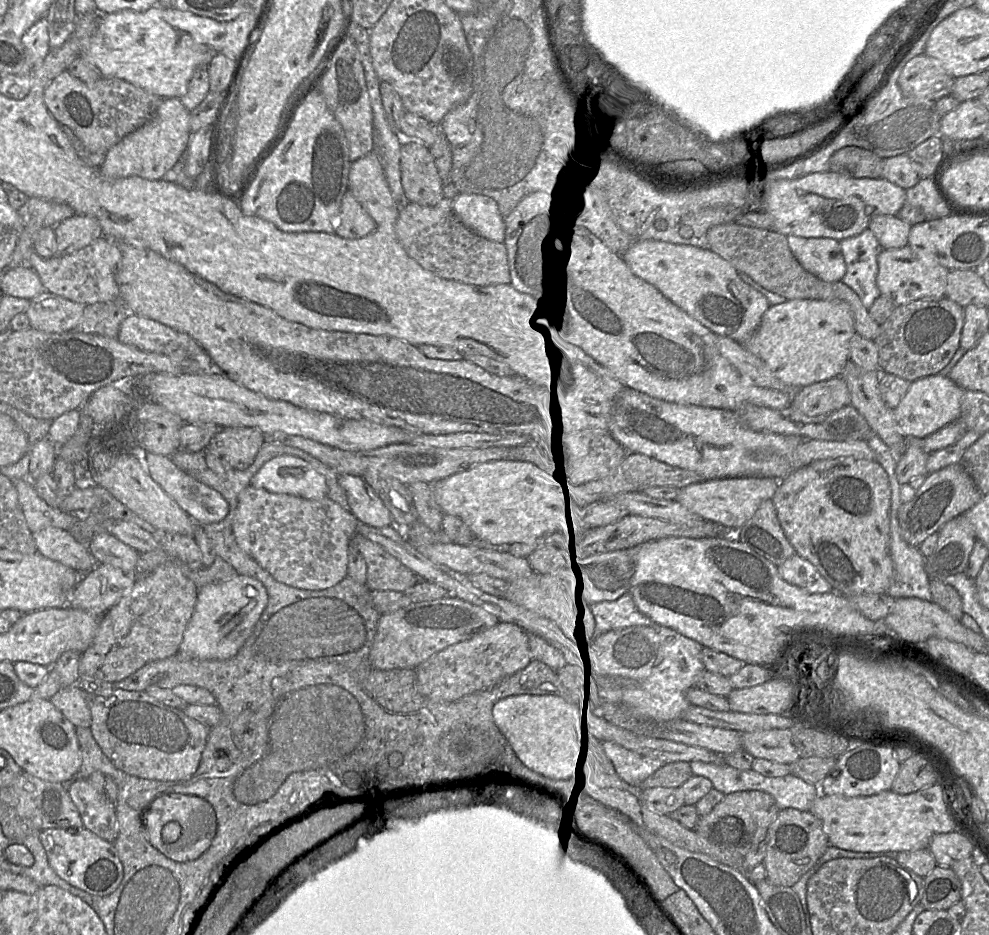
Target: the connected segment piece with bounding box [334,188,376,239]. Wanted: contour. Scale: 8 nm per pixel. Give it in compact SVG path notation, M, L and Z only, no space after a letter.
M348 188L341 201L334 234L346 239L359 239L369 235L375 229L375 221Z

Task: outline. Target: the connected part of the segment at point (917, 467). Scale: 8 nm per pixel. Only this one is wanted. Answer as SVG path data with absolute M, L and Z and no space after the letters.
M908 438L904 451L896 464L896 479L900 485L921 475L927 475L926 462L929 454L922 448L921 439Z

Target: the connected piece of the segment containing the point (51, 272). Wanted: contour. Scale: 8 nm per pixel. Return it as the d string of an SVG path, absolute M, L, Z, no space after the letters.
M102 236L87 246L64 256L43 258L32 252L28 258L29 267L39 275L45 291L71 301L90 305L98 302L119 300L116 271L120 261L120 250L115 241Z

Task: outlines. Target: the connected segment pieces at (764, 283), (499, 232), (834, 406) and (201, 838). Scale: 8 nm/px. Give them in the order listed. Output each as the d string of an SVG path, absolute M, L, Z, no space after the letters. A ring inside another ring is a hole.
M728 223L712 227L707 233L709 249L732 264L739 273L745 273L763 288L787 300L839 300L847 303L853 313L855 333L875 341L879 326L863 306L857 294L847 285L825 282L806 271L791 252L787 236L776 231Z
M457 194L452 199L452 210L460 222L479 236L498 243L505 240L505 219L492 198L479 194Z
M838 376L798 389L788 408L791 419L797 422L810 423L814 422L816 417L830 414L850 403L850 392L847 384L841 376Z
M167 793L158 796L144 813L144 828L149 842L166 857L184 862L194 860L202 855L215 837L215 809L205 799L189 794ZM177 822L181 826L179 838L166 842L162 837L165 824Z

